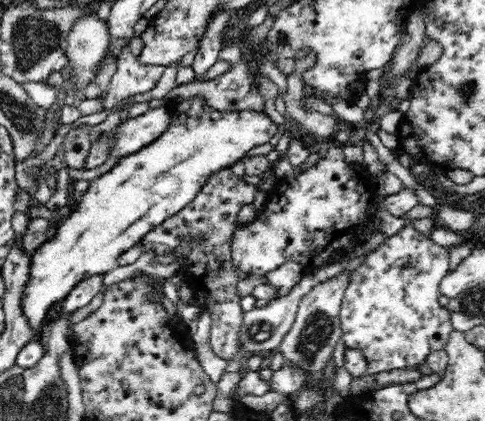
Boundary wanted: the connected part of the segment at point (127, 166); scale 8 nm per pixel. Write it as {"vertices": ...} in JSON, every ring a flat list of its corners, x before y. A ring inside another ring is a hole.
{"vertices":[[199,93,198,95,189,97,188,99,178,99,172,102,168,101,164,107,165,110,168,111,169,116,169,124,165,126,164,132,162,132,152,143,144,145,144,148,141,148,138,152,120,159,106,173,95,179,89,180,88,192,84,194,82,202,78,204,78,210,75,210,72,214,70,214,70,216,64,221,61,228,54,232,48,241,42,243,37,250,32,252,31,255,33,265,31,268,31,280,25,288,23,307,26,316,29,318,29,321,35,331,41,324,41,321,45,318,49,308,55,302,58,302,59,300,62,301,66,294,68,294,68,292,70,292,76,284,90,278,90,276,104,275,108,272,108,270,117,268,119,266,118,257,122,256,124,251,128,250,131,246,138,244,138,242,141,242,151,230,154,230,156,226,162,224,166,219,169,219,171,216,178,214,180,211,184,210,184,208,188,207,195,200,196,196,199,196,200,192,203,191,203,188,206,186,208,180,210,180,218,171,230,169,230,167,233,164,236,164,239,159,242,160,246,152,248,152,251,148,256,148,257,146,262,146,263,144,268,143,271,138,274,138,274,136,278,134,278,124,276,124,276,122,274,122,268,114,264,113,264,108,236,108,234,110,216,109,216,107,212,107,212,105,208,103,208,97,206,97,204,93]]}

